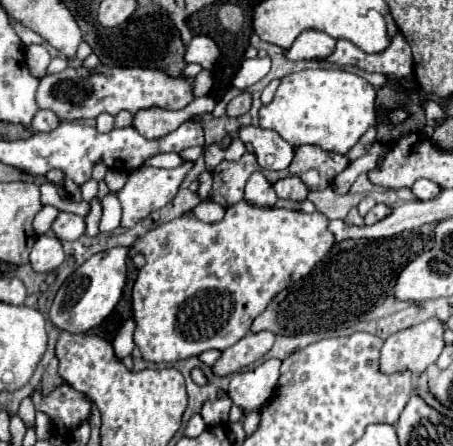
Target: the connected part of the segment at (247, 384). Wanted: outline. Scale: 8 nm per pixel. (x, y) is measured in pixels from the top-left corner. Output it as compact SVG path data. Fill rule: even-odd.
M268 359L262 365L240 371L232 377L228 387L228 397L232 403L242 407L246 412L259 411L264 401L268 401L280 379L280 361Z

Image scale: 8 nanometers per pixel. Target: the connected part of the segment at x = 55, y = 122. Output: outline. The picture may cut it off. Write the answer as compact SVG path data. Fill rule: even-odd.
M38 111L36 113L36 119L32 121L32 133L38 133L38 131L52 131L60 125L60 119L56 113L52 111Z

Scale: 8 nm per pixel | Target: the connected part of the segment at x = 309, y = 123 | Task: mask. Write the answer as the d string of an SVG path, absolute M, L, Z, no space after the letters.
M304 69L280 79L274 101L260 109L260 127L276 131L284 141L288 141L294 147L298 147L300 143L312 143L320 145L324 151L344 155L356 145L356 141L366 133L368 127L376 125L374 99L376 89L356 73L344 69Z

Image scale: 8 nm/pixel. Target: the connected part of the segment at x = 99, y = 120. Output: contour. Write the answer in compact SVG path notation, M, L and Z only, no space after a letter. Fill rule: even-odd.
M102 113L96 117L96 129L100 133L108 133L114 129L114 117L110 113Z

